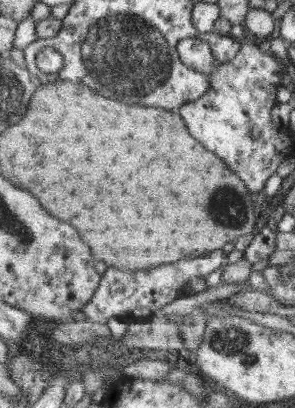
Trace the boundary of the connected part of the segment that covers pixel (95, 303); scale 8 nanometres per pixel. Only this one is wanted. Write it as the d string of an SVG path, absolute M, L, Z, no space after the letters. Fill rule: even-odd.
M216 250L207 255L199 257L195 261L177 261L177 267L173 265L161 265L155 269L143 271L121 271L121 269L109 269L103 274L102 285L95 293L94 299L84 308L84 313L89 321L107 323L111 317L124 319L126 321L147 320L158 315L165 305L173 303L177 293L182 290L183 281L207 277L209 273L217 271L225 265L226 256L222 250ZM145 283L145 285L143 285Z

